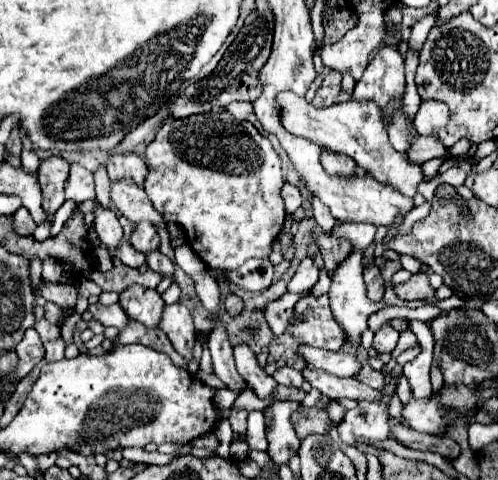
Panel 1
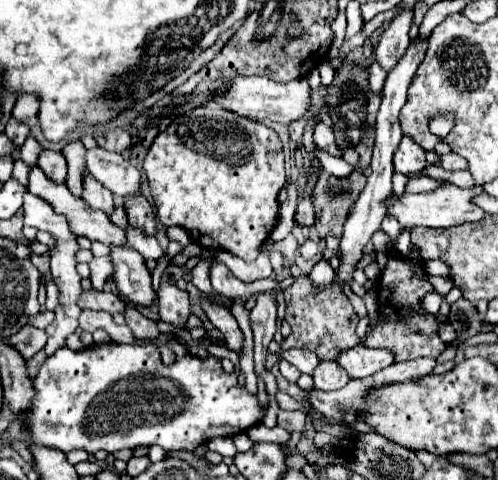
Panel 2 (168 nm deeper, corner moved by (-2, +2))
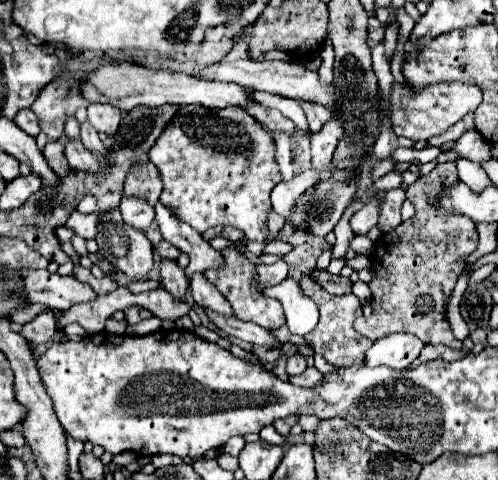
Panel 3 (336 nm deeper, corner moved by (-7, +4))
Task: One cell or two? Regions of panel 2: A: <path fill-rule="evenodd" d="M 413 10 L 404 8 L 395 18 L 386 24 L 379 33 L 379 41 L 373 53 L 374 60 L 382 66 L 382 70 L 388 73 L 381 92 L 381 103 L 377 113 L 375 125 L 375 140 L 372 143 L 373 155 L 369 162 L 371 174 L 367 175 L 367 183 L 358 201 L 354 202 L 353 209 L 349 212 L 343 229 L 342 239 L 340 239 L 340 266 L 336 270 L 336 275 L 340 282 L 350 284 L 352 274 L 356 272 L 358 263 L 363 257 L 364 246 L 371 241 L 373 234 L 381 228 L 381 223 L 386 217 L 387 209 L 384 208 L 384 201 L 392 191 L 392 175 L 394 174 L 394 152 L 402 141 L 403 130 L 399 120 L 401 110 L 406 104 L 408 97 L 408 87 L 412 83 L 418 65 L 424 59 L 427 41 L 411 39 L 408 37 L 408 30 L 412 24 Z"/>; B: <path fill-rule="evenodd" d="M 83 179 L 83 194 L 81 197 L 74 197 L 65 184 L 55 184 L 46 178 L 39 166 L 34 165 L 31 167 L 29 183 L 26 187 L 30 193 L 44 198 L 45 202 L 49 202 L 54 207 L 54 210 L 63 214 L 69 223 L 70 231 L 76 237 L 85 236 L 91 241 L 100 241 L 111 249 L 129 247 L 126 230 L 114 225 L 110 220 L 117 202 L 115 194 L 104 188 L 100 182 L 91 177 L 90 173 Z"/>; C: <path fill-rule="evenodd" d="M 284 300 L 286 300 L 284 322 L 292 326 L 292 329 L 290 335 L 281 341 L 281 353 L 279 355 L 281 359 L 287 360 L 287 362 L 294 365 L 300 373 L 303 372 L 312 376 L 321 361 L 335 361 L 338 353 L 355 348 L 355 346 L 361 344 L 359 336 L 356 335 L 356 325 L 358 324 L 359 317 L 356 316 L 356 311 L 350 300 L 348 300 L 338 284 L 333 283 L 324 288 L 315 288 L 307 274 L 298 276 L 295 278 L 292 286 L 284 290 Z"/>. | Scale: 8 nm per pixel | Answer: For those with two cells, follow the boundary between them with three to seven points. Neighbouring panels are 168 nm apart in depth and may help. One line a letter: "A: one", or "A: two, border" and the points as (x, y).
A: two, border (411, 41), (404, 55), (389, 73)
B: two, border (81, 197), (81, 200), (88, 208), (98, 210), (109, 217)
C: two, border (281, 353), (293, 347), (306, 348), (313, 352), (320, 361)

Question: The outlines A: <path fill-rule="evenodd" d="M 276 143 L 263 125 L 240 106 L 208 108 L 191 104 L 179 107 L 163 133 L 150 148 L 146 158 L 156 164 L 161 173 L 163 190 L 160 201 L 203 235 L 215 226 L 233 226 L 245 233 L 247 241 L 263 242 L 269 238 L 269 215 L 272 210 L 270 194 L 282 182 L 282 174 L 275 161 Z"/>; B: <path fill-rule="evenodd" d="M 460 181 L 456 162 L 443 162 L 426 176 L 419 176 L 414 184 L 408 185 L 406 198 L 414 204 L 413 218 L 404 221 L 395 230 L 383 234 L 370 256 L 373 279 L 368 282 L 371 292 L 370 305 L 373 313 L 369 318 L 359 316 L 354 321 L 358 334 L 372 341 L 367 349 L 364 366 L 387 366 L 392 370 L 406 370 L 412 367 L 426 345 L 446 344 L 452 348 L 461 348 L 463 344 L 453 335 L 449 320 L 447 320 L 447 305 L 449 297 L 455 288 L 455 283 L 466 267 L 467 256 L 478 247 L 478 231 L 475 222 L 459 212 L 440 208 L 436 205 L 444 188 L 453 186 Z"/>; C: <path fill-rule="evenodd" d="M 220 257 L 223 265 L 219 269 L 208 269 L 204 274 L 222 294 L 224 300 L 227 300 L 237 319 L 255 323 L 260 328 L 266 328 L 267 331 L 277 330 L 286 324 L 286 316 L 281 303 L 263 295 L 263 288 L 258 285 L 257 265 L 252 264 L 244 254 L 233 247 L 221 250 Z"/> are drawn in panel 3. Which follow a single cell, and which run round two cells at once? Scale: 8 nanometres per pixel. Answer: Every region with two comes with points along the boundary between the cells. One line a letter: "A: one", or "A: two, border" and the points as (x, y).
A: one
B: two, border (372, 343), (388, 333), (409, 332), (417, 335), (425, 345)
C: one

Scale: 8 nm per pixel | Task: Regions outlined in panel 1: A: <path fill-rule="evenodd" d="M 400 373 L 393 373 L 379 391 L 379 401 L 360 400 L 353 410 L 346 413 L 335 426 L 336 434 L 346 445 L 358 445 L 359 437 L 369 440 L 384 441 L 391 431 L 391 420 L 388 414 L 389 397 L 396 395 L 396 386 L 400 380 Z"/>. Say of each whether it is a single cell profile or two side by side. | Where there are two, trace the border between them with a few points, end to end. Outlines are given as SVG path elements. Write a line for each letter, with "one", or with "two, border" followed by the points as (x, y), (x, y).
A: one

